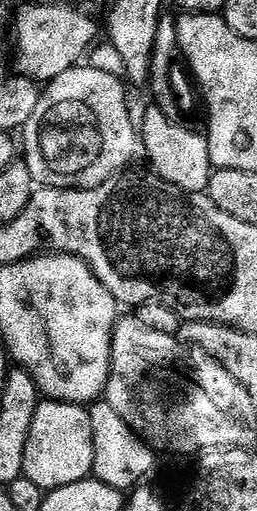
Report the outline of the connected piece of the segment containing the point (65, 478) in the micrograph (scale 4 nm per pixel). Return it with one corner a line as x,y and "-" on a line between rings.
40,402
35,414
35,424
31,430
31,440
27,442
27,464
23,467
24,476
28,477
44,493
54,491
56,487
73,485
92,474
95,463
95,430
86,406
78,403

